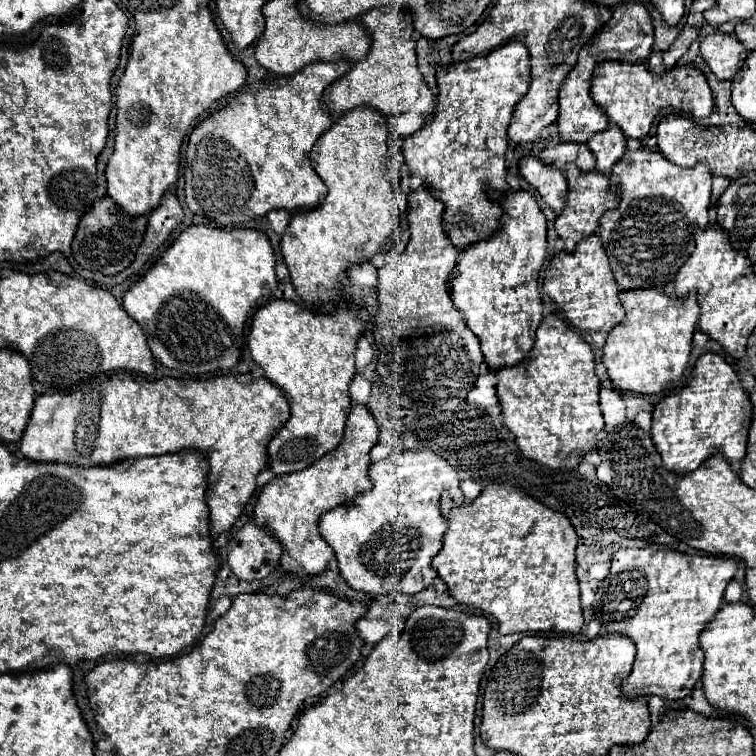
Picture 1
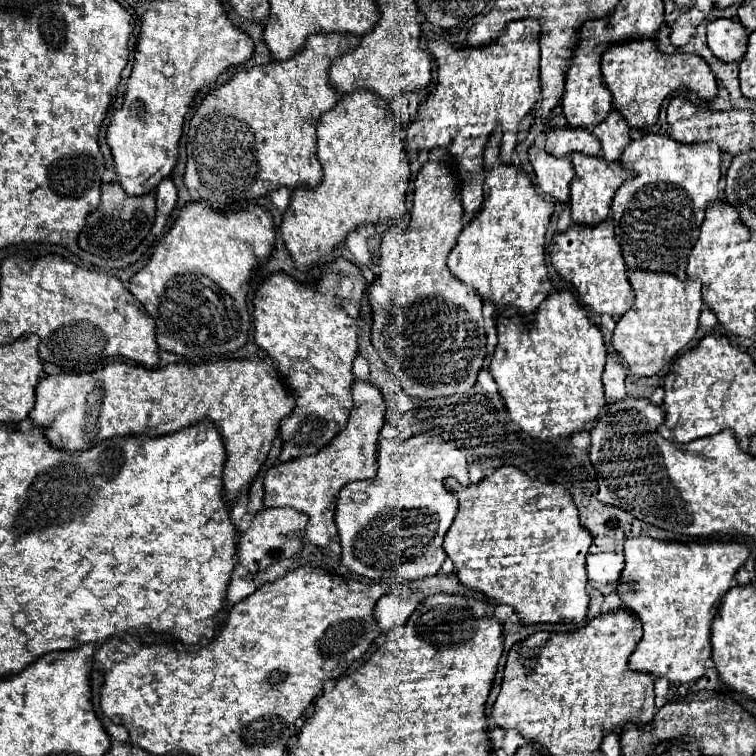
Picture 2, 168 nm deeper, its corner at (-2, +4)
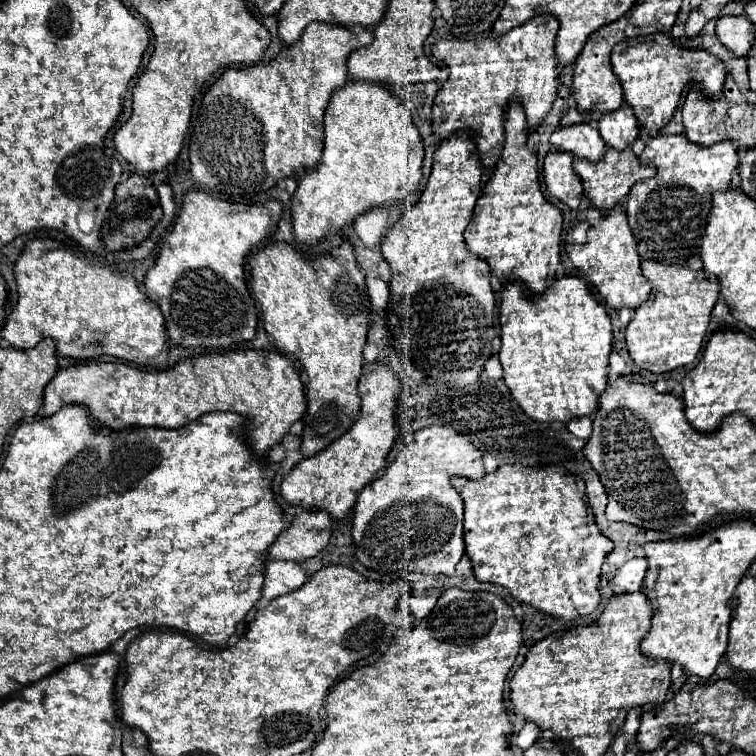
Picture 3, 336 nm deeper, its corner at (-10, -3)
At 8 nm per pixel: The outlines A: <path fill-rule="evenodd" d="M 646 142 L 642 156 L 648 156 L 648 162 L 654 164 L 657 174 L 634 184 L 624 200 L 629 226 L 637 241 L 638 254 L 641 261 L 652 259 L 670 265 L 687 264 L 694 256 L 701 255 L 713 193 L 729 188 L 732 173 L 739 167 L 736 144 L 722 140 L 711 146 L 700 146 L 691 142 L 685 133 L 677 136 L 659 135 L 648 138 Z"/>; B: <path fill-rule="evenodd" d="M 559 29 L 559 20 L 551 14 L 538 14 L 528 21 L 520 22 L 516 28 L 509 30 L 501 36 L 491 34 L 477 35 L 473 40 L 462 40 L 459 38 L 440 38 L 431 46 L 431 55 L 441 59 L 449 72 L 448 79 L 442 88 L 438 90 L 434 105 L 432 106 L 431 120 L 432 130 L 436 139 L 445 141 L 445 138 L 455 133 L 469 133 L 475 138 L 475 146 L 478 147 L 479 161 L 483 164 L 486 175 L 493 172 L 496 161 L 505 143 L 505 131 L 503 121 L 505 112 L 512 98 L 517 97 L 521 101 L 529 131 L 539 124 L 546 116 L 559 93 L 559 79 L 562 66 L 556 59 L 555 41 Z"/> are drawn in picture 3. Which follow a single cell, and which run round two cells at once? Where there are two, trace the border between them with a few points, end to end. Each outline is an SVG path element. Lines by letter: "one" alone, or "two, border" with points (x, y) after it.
A: one
B: one

